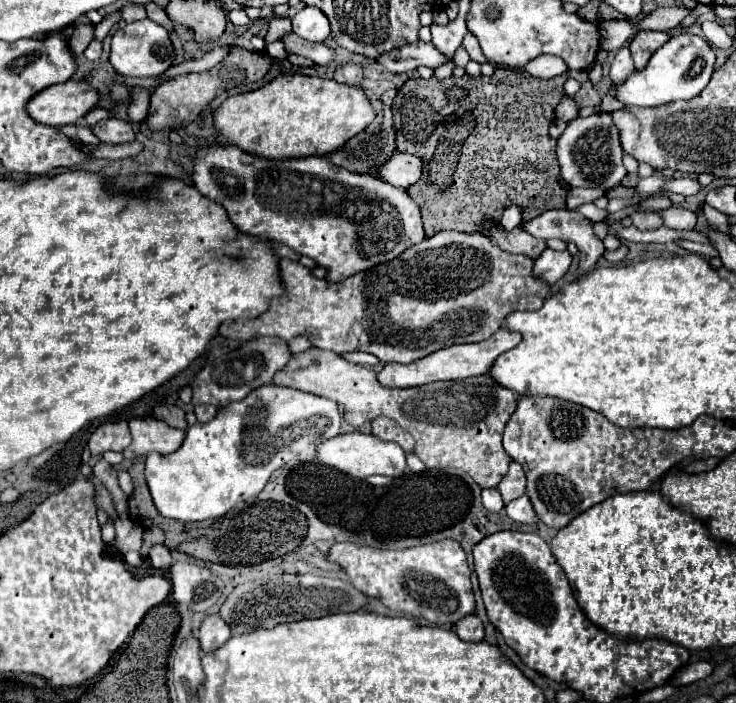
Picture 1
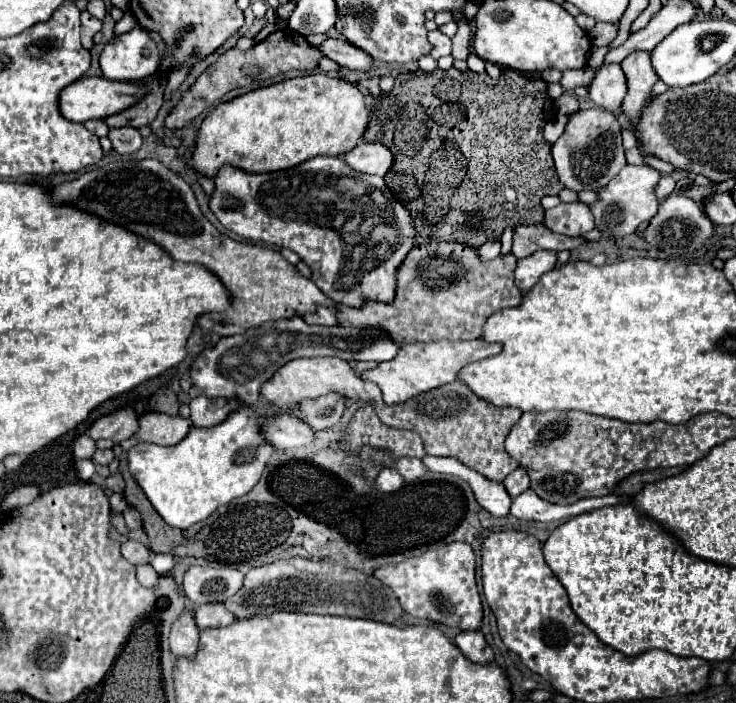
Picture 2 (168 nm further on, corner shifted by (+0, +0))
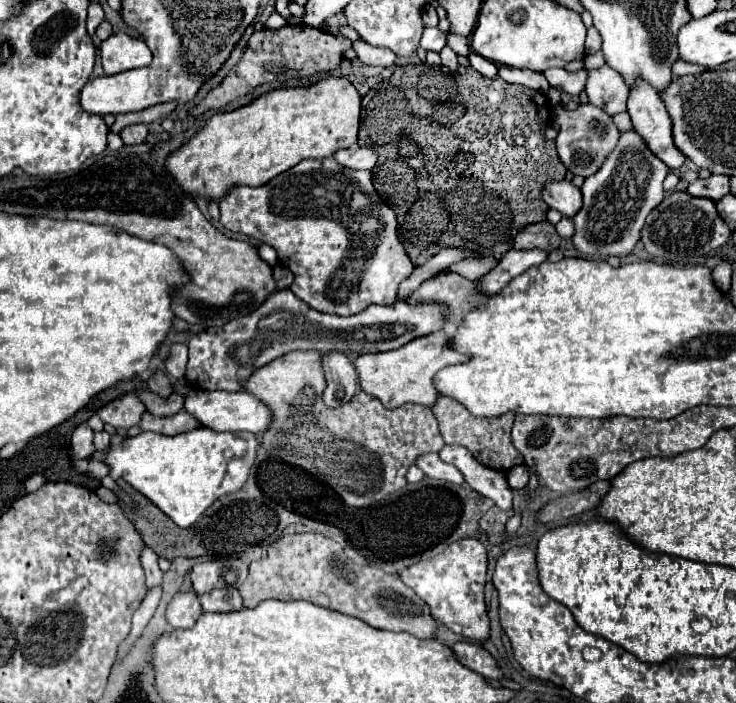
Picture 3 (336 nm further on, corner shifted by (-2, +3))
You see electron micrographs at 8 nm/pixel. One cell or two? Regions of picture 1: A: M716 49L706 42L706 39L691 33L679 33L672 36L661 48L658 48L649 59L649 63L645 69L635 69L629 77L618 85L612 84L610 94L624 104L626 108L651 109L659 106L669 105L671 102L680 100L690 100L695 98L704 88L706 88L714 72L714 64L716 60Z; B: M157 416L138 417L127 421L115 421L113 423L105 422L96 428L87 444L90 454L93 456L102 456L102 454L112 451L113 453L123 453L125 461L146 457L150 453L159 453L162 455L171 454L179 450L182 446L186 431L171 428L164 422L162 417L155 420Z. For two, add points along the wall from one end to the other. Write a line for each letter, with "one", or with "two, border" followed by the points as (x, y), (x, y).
A: one
B: two, border (128, 422), (127, 426), (131, 441), (123, 452)

